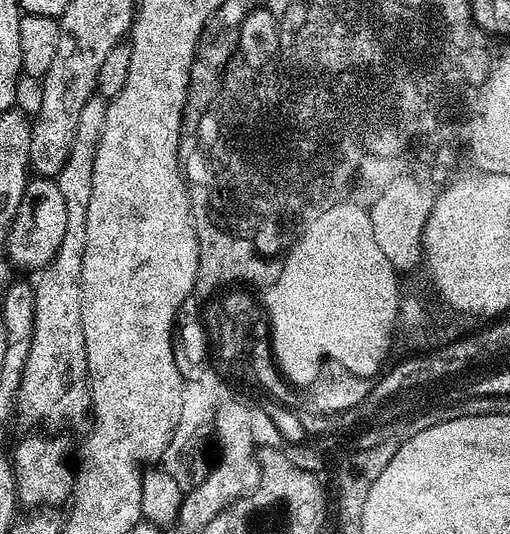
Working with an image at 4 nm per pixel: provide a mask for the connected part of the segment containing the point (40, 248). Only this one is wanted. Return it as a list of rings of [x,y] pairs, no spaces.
[[[49,177],[31,179],[25,185],[23,202],[19,204],[4,245],[11,262],[33,272],[44,268],[53,260],[62,244],[63,235],[66,234],[66,221],[66,202],[63,201],[56,182]]]

